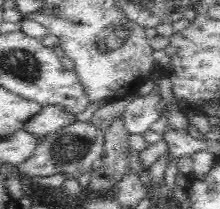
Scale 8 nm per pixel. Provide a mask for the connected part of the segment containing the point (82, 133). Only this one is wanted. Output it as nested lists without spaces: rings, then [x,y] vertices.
[[[74,120],[72,123],[68,123],[68,126],[62,126],[38,140],[29,158],[22,162],[16,170],[30,177],[48,177],[60,174],[66,177],[66,180],[72,178],[77,180],[82,174],[92,172],[90,170],[92,164],[98,158],[102,158],[104,154],[103,134],[103,131],[89,122]]]

